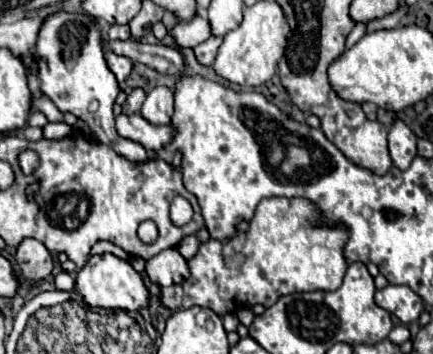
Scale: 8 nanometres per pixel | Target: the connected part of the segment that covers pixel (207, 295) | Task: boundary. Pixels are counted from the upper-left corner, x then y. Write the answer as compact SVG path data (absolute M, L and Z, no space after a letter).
M275 197L263 199L255 211L255 217L249 223L249 231L237 233L233 239L221 243L217 239L209 239L197 251L197 255L189 261L191 277L183 285L171 285L161 289L161 301L167 309L189 309L189 307L207 307L217 315L237 313L241 307L253 307L261 303L263 307L271 307L279 297L303 291L335 291L341 287L343 275L347 271L347 259L343 255L343 247L349 239L349 231L343 225L327 227L321 223L321 215L315 203L303 197Z

